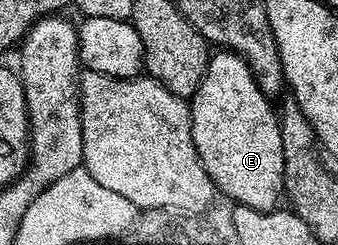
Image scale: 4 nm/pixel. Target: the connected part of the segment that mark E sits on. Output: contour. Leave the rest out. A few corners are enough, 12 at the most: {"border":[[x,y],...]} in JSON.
{"border":[[235,52],[190,97],[216,189],[272,211],[284,195],[277,108]]}

